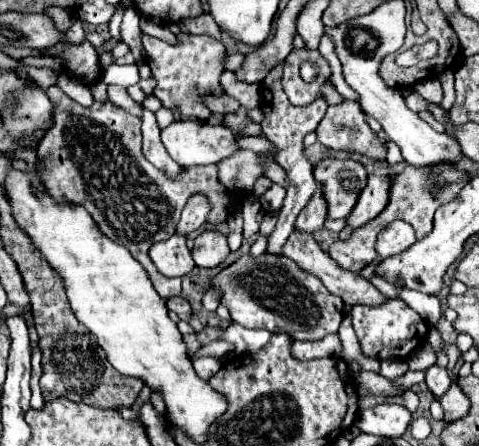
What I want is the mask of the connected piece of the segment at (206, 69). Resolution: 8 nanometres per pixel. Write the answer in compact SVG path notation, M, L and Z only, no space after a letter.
M142 35L142 43L146 49L146 63L152 69L152 77L156 79L154 95L164 103L164 107L172 109L180 107L182 117L206 121L212 111L206 105L206 95L222 97L224 89L220 85L222 65L218 65L218 57L224 53L224 45L214 37L206 35L178 35L178 45L168 45L150 35Z

